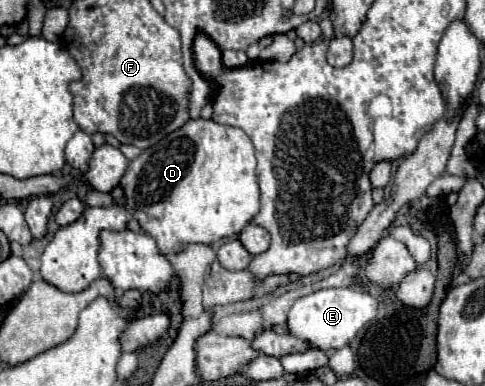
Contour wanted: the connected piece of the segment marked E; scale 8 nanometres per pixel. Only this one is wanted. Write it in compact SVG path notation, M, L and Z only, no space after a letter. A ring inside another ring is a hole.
M362 286L318 290L314 294L308 294L296 300L292 310L288 312L288 330L292 336L308 340L324 352L338 350L342 346L348 346L358 334L358 330L370 320L374 320L378 306L380 306L378 298Z

